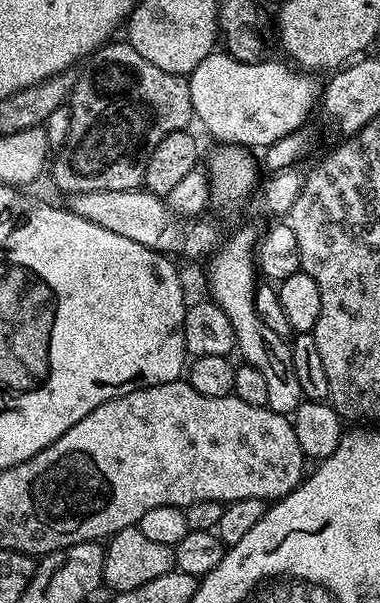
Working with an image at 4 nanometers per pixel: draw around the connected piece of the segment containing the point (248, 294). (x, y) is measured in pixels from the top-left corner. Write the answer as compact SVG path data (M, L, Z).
M237 230L229 239L222 241L208 259L209 290L212 301L217 303L223 312L227 312L227 320L231 320L231 328L235 328L236 349L248 365L259 368L263 380L267 384L268 409L277 414L292 415L301 405L303 397L299 388L298 377L295 376L292 364L290 343L284 338L275 336L263 320L259 320L259 312L255 312L255 292L259 285L259 271L255 261L255 251L259 245L258 231Z

